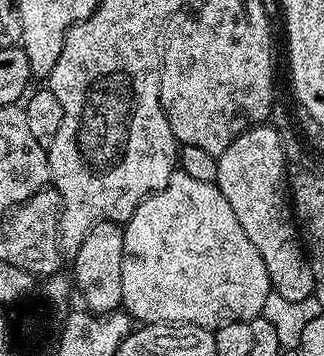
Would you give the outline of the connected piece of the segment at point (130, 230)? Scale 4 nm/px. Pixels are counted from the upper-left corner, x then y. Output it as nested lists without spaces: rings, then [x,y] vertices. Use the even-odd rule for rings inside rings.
[[[175,173],[172,178],[158,191],[151,194],[134,212],[134,216],[123,223],[124,228],[124,259],[122,260],[122,306],[133,319],[140,324],[183,324],[185,326],[202,326],[219,328],[231,322],[241,322],[261,317],[266,298],[273,291],[272,281],[268,278],[266,264],[262,264],[262,256],[258,256],[258,248],[250,244],[250,236],[242,232],[242,224],[238,224],[238,216],[234,216],[234,208],[226,204],[226,196],[217,188],[215,182],[193,180],[190,176]]]

